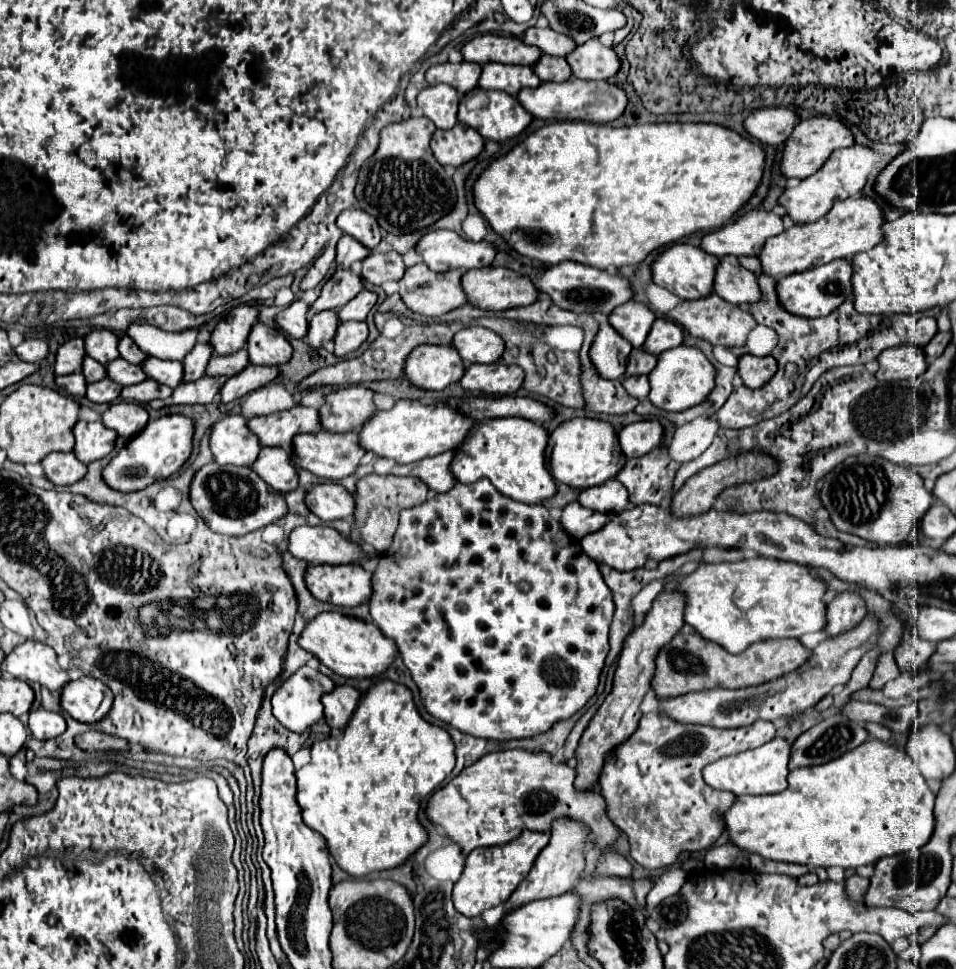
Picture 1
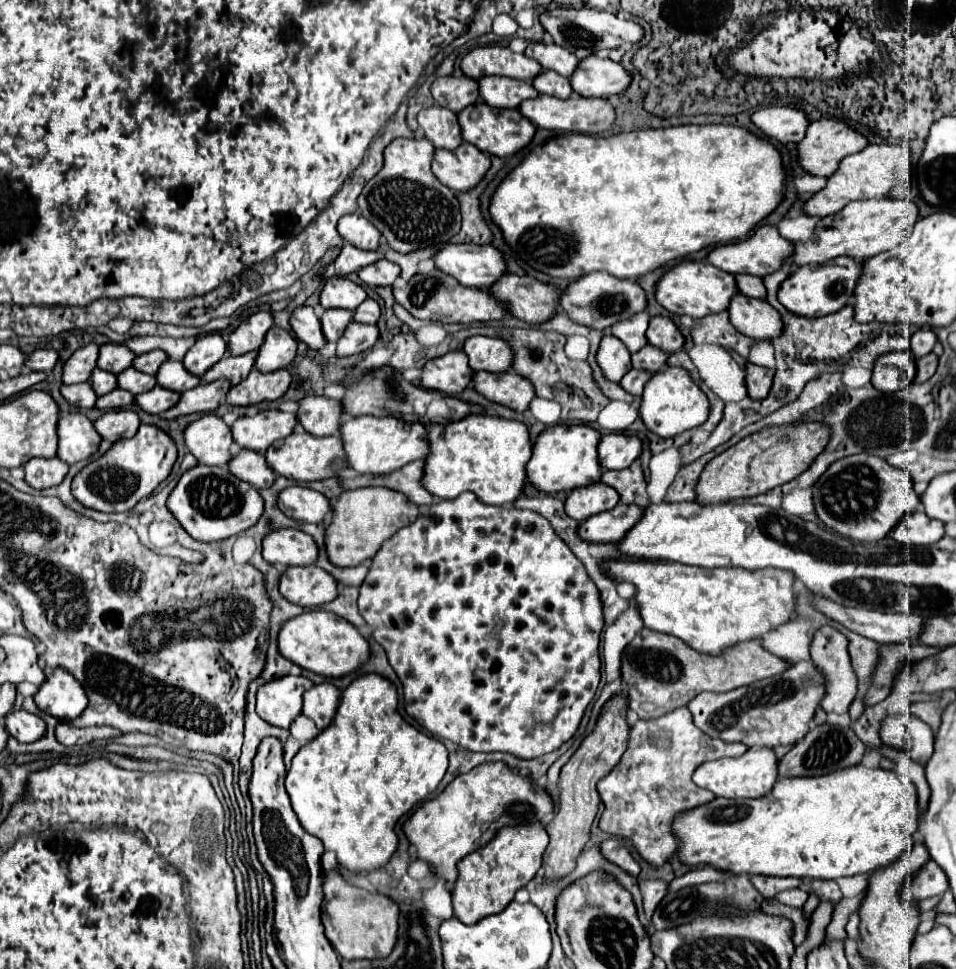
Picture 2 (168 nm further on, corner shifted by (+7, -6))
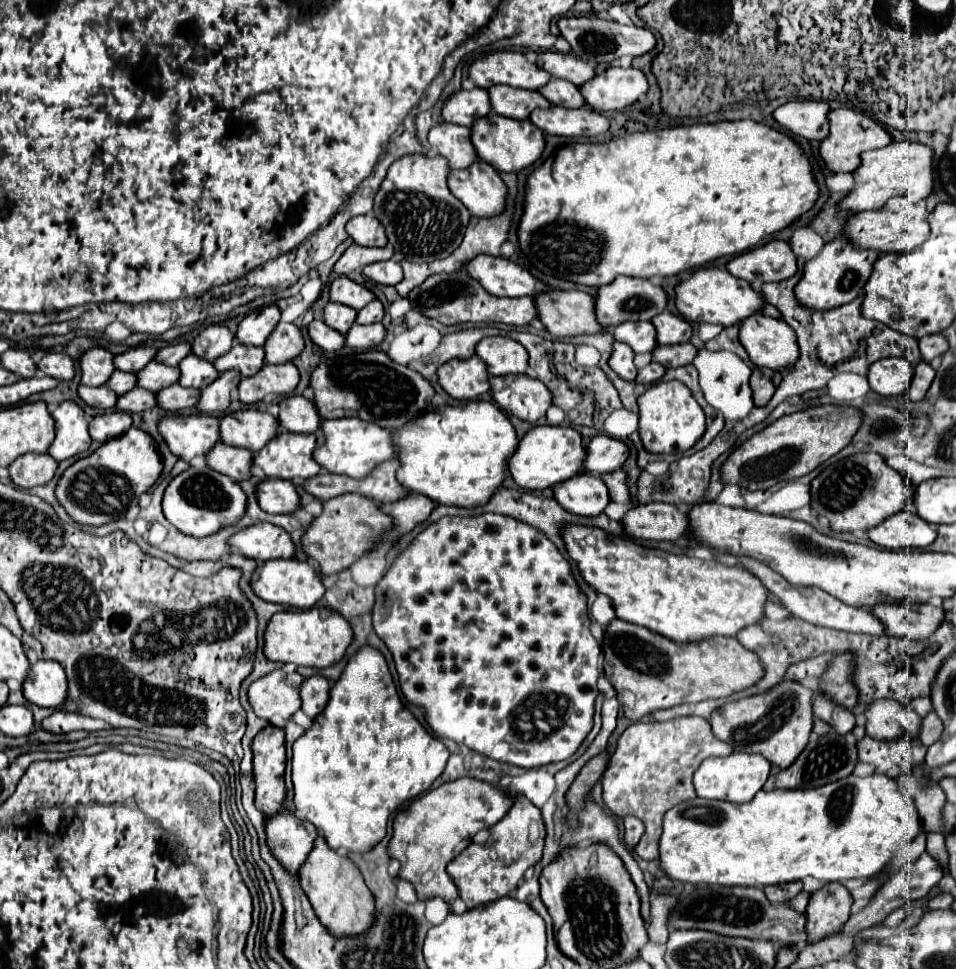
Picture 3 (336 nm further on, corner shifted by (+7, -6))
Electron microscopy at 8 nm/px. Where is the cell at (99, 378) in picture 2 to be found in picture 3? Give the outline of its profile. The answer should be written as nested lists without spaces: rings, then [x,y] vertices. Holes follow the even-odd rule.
[[[115,370],[115,374],[113,374],[113,378],[109,378],[109,382],[107,382],[107,386],[111,388],[111,390],[115,390],[119,396],[121,394],[125,394],[125,392],[129,392],[131,388],[135,388],[135,374],[131,374],[131,372],[119,372],[119,370]]]

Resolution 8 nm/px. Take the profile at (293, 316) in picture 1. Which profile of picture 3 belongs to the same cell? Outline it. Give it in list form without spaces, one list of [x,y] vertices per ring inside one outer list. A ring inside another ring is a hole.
[[[313,320],[309,324],[309,336],[319,348],[329,350],[329,352],[341,350],[345,346],[345,336],[341,332],[329,328],[323,320]]]

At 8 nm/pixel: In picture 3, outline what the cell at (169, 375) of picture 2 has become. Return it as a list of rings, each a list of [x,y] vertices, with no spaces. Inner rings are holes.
[[[189,354],[179,364],[179,370],[181,370],[179,384],[181,386],[191,386],[191,388],[205,388],[219,376],[219,372],[215,370],[215,366],[211,362],[203,360],[203,358],[197,358],[195,354]]]

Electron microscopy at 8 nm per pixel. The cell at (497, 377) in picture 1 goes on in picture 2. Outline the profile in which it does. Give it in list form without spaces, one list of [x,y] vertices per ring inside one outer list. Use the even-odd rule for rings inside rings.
[[[475,372],[471,384],[473,390],[487,400],[519,412],[527,410],[531,398],[535,396],[531,382],[515,372]]]

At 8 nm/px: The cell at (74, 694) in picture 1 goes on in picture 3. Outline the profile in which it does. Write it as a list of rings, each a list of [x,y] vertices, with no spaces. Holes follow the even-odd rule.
[[[37,660],[23,680],[25,698],[41,708],[55,708],[67,696],[65,670],[59,662]]]

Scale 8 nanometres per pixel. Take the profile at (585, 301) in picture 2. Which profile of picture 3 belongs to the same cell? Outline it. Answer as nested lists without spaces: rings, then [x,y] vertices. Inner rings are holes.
[[[619,276],[613,284],[607,284],[607,286],[601,286],[597,296],[595,296],[595,312],[597,312],[597,318],[603,326],[607,328],[613,328],[621,322],[627,322],[627,320],[633,320],[633,322],[641,322],[641,320],[651,320],[653,316],[661,314],[665,308],[667,308],[667,292],[653,284],[651,280],[647,278],[629,278],[629,276]]]

